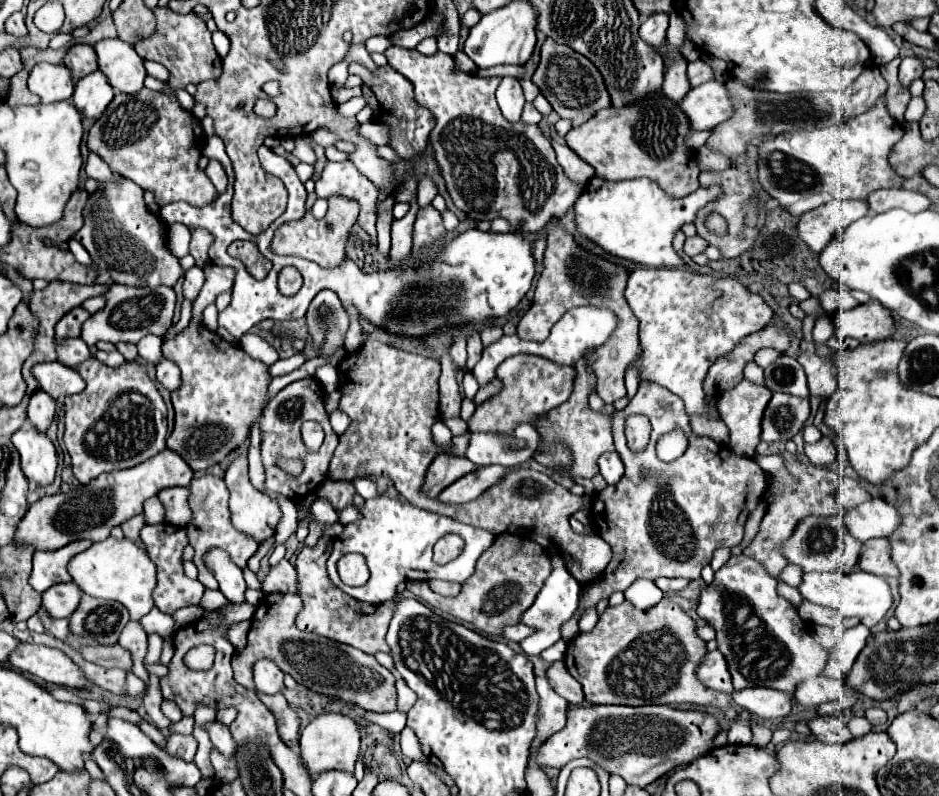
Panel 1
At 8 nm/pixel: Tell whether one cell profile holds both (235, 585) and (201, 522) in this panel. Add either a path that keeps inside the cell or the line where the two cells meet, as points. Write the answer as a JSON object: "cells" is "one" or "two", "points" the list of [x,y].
{"cells":"two","points":[[218,589],[217,579],[213,576],[211,570],[205,566],[203,556],[212,547],[222,547]]}

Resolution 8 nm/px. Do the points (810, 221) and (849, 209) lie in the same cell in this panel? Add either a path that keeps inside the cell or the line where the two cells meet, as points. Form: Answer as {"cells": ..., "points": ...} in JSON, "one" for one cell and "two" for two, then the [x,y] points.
{"cells":"one","points":[[830,227]]}

